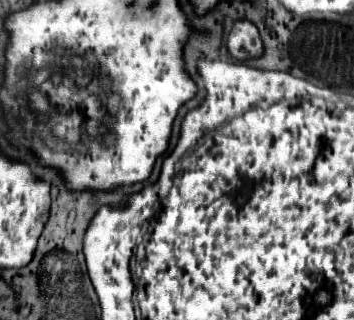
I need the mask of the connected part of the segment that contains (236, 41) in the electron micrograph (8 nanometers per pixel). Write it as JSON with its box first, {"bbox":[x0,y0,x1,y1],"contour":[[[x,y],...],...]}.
{"bbox":[227,21,263,59],"contour":[[[237,21],[227,37],[229,53],[239,59],[257,59],[263,55],[263,41],[257,27],[251,21]]]}

